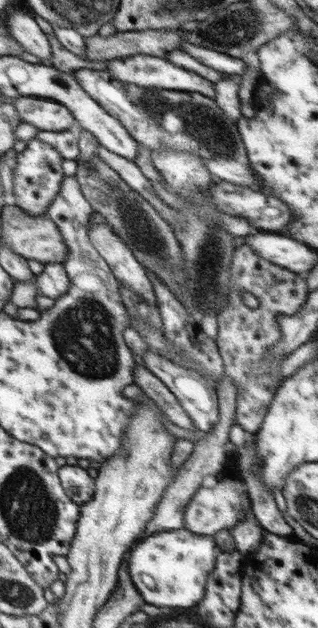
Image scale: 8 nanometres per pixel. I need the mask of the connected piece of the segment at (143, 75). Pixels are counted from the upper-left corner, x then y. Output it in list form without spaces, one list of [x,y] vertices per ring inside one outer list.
[[[135,54],[109,61],[108,70],[124,83],[140,87],[200,92],[214,99],[214,83],[198,73],[176,66],[167,58],[157,58],[147,54]]]

